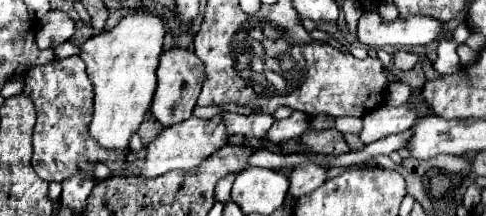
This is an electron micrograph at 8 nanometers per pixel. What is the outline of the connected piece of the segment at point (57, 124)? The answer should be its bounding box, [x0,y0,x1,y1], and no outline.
[24,56,126,182]

